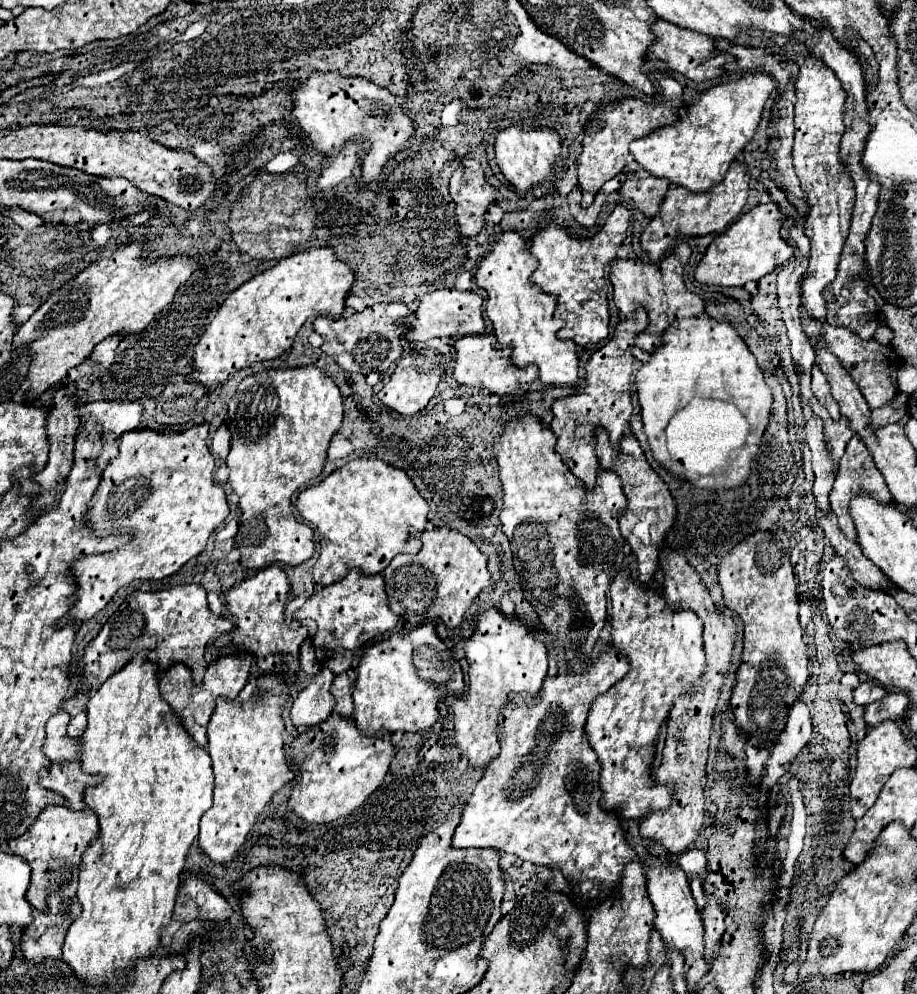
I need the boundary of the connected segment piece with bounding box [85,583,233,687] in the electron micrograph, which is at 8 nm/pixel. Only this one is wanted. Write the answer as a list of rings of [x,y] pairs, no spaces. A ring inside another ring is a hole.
[[[195,583],[177,585],[177,587],[171,587],[171,589],[165,589],[165,591],[157,591],[157,593],[135,591],[119,605],[119,609],[103,625],[99,635],[87,645],[87,649],[85,649],[85,679],[91,687],[97,687],[97,685],[105,683],[109,675],[117,673],[123,665],[127,665],[141,649],[149,649],[149,659],[153,663],[157,663],[161,671],[165,671],[173,663],[183,661],[193,671],[195,683],[201,683],[203,675],[205,675],[205,669],[207,669],[207,663],[205,663],[203,655],[205,655],[205,647],[207,647],[209,639],[217,633],[231,631],[231,627],[233,627],[233,623],[229,619],[211,613],[209,603],[207,603],[207,591],[201,585],[195,585]]]

